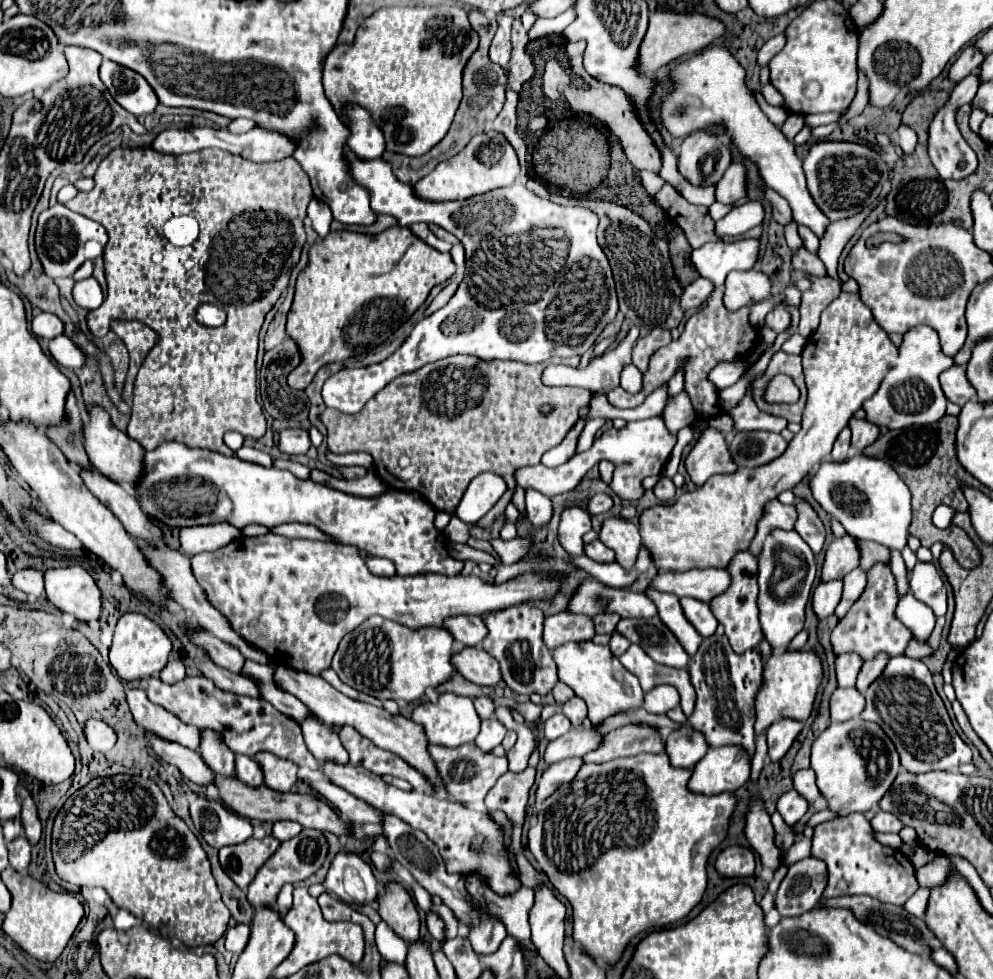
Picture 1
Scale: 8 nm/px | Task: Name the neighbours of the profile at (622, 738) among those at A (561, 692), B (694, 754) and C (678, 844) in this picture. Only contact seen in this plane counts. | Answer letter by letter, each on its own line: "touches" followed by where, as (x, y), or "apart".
A: apart
B: touches (663, 743)
C: touches (622, 757)

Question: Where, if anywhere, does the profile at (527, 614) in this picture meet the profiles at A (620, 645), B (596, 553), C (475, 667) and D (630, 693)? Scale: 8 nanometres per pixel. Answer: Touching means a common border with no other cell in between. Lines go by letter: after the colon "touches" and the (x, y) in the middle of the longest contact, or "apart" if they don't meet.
A: apart
B: apart
C: touches (493, 658)
D: touches (555, 665)

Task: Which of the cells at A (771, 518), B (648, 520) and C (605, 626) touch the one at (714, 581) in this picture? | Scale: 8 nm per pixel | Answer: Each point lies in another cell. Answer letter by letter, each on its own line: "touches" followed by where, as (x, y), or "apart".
A: apart
B: touches (691, 569)
C: apart

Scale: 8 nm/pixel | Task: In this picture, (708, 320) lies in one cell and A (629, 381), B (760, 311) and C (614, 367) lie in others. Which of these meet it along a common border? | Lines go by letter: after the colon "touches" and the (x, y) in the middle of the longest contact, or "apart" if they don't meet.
A: touches (634, 393)
B: touches (748, 321)
C: touches (612, 389)

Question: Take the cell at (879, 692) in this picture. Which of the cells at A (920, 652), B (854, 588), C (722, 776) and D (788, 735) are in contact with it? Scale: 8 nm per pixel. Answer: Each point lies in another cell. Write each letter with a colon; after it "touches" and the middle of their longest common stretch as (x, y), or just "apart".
A: touches (913, 657)
B: apart
C: apart
D: apart

